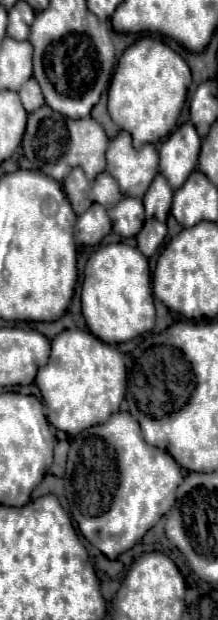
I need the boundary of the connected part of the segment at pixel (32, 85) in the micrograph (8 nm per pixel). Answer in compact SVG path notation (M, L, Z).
M31 77L31 81L27 81L23 85L23 89L19 91L19 97L23 101L23 107L27 109L27 113L33 113L35 109L39 109L45 101L43 101L43 93L39 89L39 83Z

